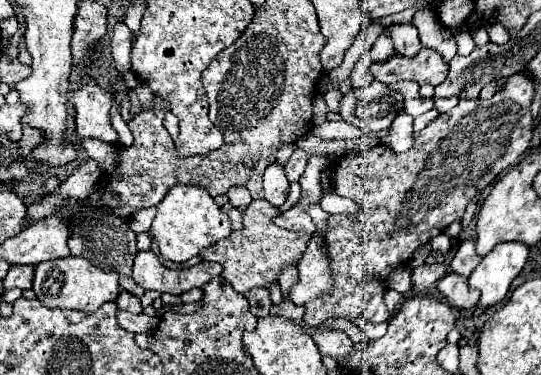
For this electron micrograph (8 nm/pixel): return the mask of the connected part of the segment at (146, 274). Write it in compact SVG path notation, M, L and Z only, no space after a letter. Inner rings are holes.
M139 251L133 263L133 279L143 289L155 289L159 293L181 295L193 287L205 287L213 277L221 273L221 265L201 261L187 269L169 269L161 265L153 251Z

